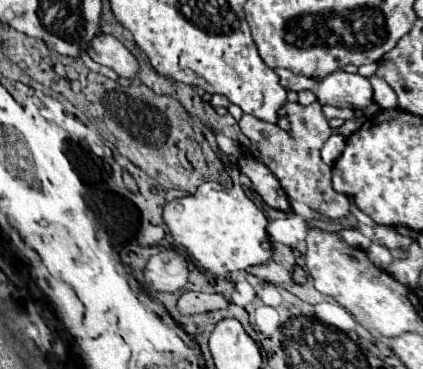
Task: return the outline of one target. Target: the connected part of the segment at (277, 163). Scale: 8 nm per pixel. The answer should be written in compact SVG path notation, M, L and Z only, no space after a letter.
M318 102L310 106L302 104L286 104L282 114L288 116L290 120L290 130L280 130L274 124L262 122L250 114L244 114L240 118L240 130L258 146L258 152L262 156L262 162L274 172L274 176L280 180L280 186L288 194L288 200L298 200L310 206L314 212L330 218L330 220L340 220L350 216L350 200L344 194L334 192L332 188L332 168L322 164L320 150L324 142L330 138L332 130L328 126L328 120L322 114L322 106Z

